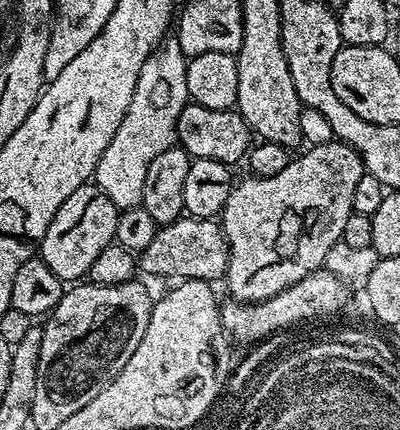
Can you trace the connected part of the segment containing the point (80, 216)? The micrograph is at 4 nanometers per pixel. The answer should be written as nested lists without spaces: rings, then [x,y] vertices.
[[[95,183],[81,185],[55,211],[51,227],[43,235],[39,256],[63,283],[77,283],[88,274],[91,263],[99,259],[100,253],[115,241],[115,223],[118,210],[111,199]]]

